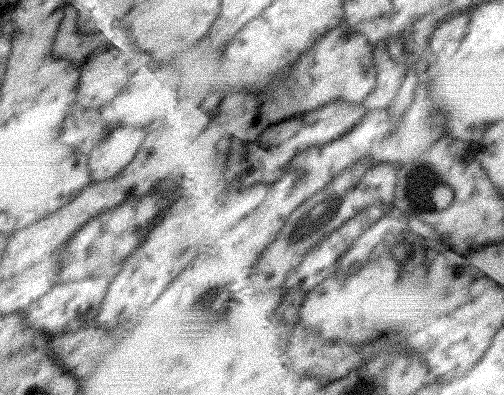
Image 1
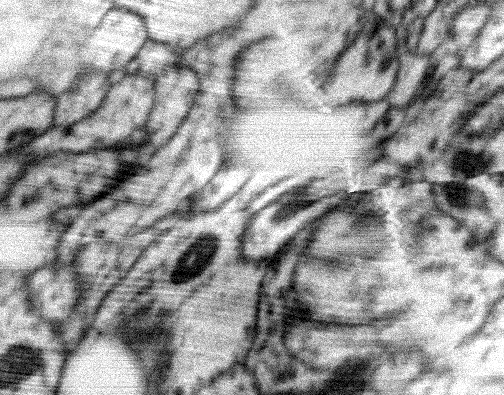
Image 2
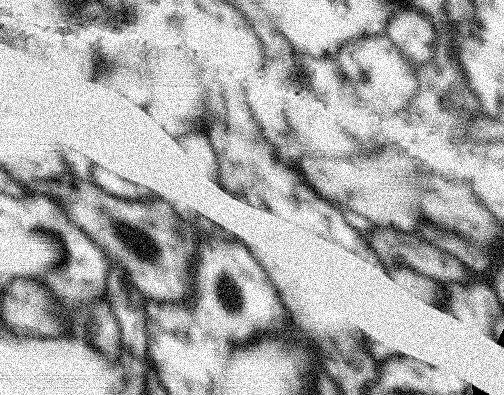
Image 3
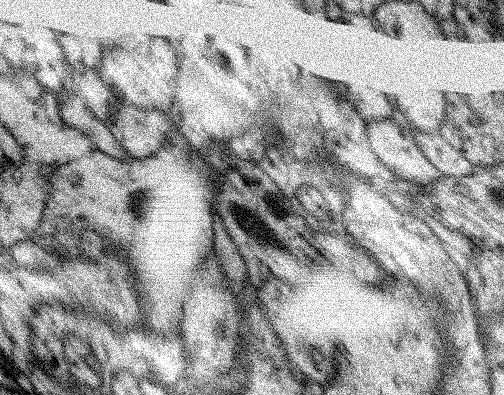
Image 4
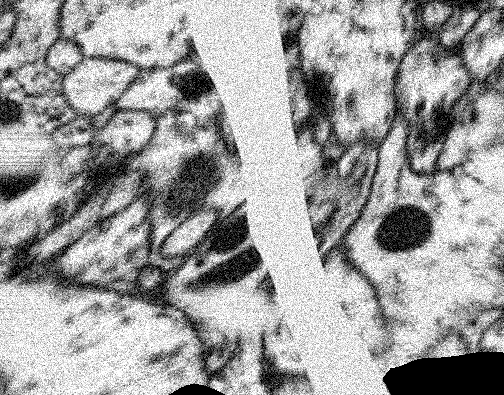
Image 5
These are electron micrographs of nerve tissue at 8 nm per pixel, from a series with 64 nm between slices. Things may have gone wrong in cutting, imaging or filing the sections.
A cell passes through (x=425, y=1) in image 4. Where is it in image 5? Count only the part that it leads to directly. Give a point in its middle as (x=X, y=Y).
(x=67, y=54)

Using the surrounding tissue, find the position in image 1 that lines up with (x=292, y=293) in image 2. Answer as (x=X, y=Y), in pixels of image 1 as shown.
(x=308, y=320)

